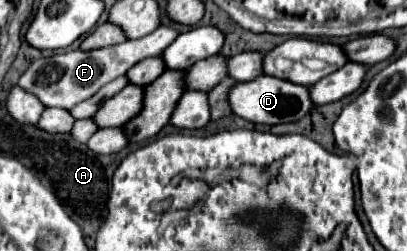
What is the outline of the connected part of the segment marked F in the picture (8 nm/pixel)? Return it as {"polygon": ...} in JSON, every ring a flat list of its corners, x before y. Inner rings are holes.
{"polygon":[[160,25,154,33,140,37,140,39,128,39,120,45,104,47,104,49,94,49,94,51,66,51,66,53,56,53,44,59,34,61,26,73,20,77,18,85,24,87,26,91,34,93,46,107,62,107,62,109,72,109,76,103,90,99,100,87,104,87,108,81,114,81,120,75,126,75,130,67,140,63,142,59,148,57,158,57,164,53,164,49,178,37,178,31]]}

